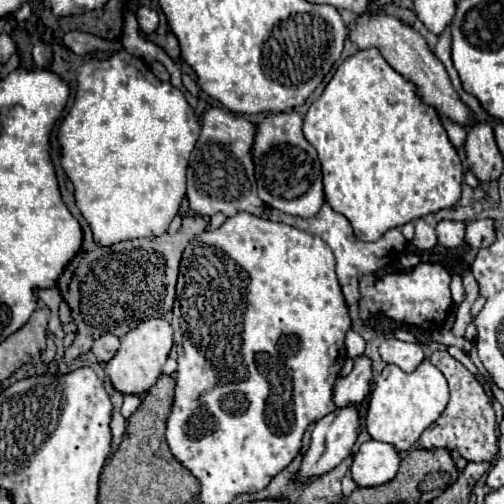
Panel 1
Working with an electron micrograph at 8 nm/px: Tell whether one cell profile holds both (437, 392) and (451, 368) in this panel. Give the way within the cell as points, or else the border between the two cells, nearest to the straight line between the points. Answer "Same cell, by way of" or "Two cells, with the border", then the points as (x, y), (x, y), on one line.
Two cells, with the border (418, 441), (422, 432), (442, 415), (449, 402), (448, 381), (444, 374), (432, 364), (430, 359)

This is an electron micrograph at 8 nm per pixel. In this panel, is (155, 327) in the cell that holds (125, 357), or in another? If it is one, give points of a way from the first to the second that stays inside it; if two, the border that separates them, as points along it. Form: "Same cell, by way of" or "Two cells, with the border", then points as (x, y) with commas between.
Same cell, by way of (144, 344)

